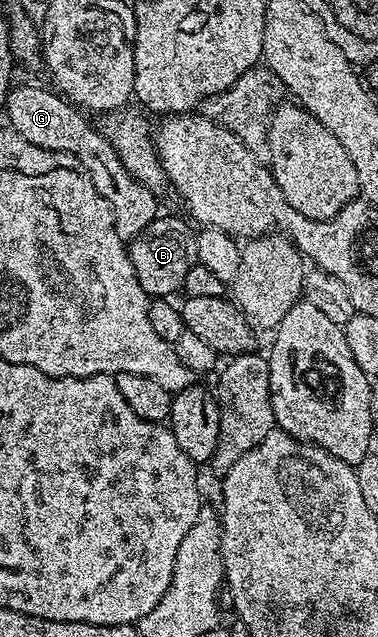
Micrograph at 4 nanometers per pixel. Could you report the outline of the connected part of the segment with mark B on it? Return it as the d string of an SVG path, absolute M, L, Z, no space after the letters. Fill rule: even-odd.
M158 215L136 238L128 241L129 261L135 266L135 278L139 278L139 286L143 286L150 298L169 298L174 295L172 292L180 293L185 286L187 270L197 263L197 232L194 225L185 220Z

